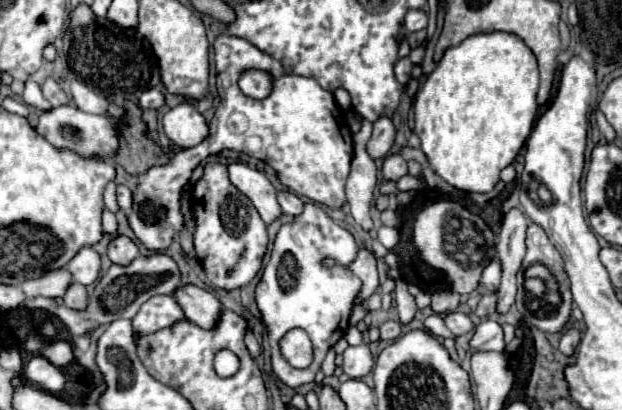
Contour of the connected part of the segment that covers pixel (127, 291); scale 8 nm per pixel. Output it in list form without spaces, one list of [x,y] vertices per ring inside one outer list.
[[[154,254],[154,256],[138,256],[132,264],[128,266],[118,266],[112,264],[110,270],[104,274],[104,278],[96,284],[94,294],[88,298],[86,310],[70,310],[62,304],[58,304],[52,298],[30,298],[24,302],[24,306],[38,306],[42,310],[48,310],[50,314],[58,316],[70,330],[72,336],[80,336],[88,330],[94,330],[98,324],[110,324],[120,318],[134,318],[138,308],[152,296],[156,294],[168,294],[172,296],[178,288],[182,286],[182,274],[176,262],[166,256],[166,254]]]

